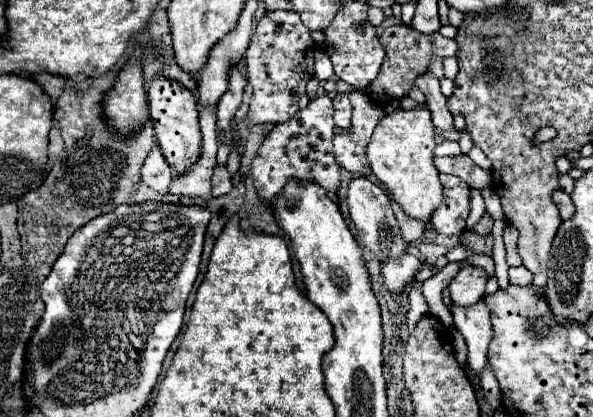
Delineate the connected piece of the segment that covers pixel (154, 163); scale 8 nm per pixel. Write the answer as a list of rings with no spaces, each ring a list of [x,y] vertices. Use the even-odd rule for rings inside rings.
[[[157,140],[153,142],[153,148],[149,152],[149,156],[143,162],[141,168],[141,180],[143,184],[147,184],[149,188],[157,190],[159,194],[167,194],[169,192],[169,182],[171,182],[171,168],[157,144]]]

